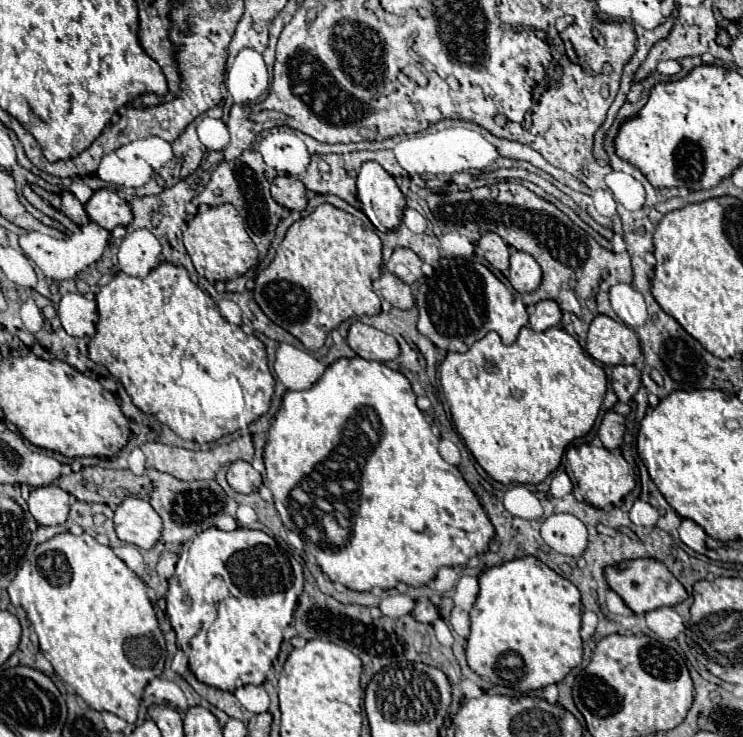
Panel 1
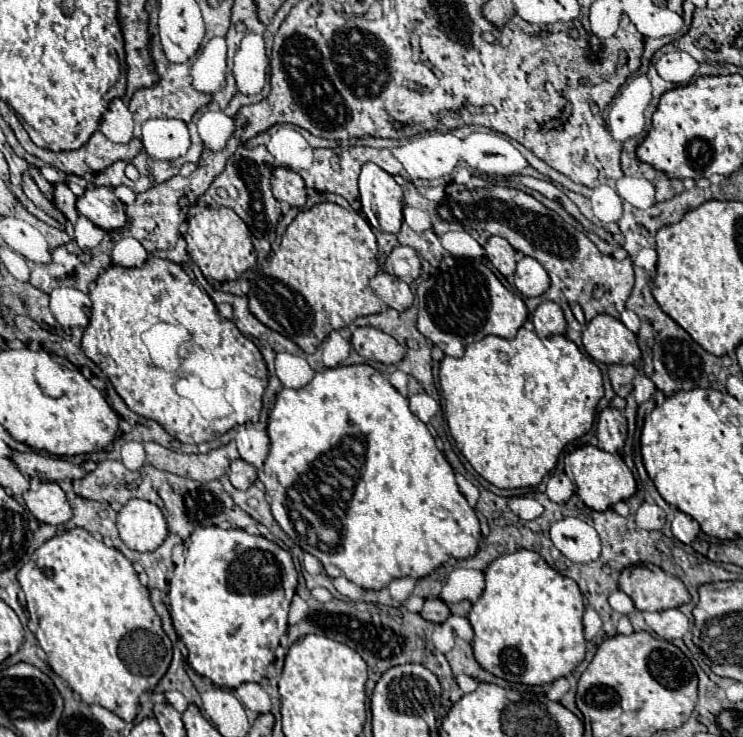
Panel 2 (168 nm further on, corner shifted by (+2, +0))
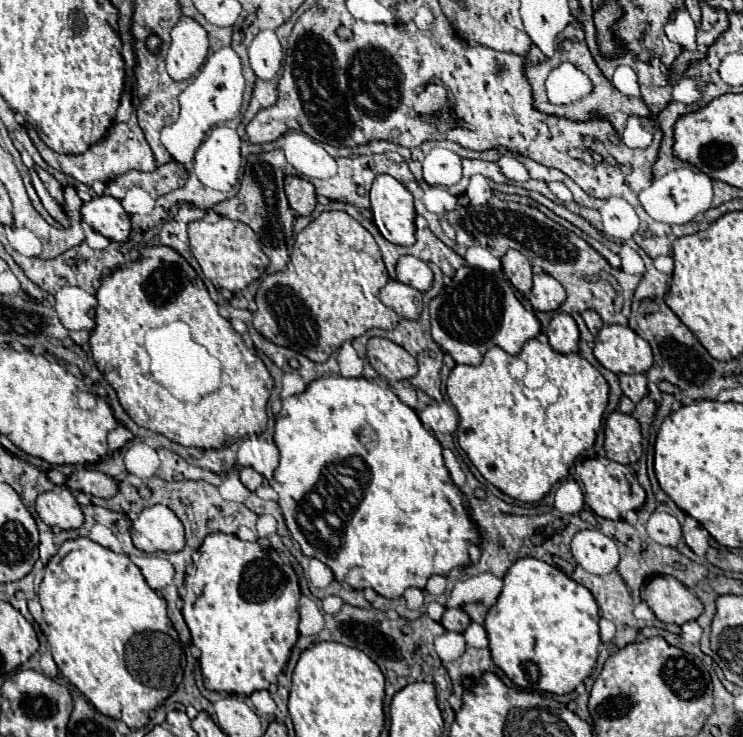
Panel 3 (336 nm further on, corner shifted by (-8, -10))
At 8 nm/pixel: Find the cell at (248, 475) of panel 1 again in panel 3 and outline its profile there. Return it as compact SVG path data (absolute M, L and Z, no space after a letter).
M242 467L240 471L240 481L244 483L246 489L250 491L256 491L260 485L264 485L264 477L256 471L252 471L252 467Z

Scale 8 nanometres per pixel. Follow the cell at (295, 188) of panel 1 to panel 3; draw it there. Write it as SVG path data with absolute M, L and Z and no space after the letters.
M298 175L286 177L284 185L286 185L286 197L290 201L290 207L300 215L310 215L316 207L314 185L308 179L302 179Z

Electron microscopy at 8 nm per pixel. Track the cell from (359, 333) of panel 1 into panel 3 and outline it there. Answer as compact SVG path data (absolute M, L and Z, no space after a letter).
M372 337L368 341L366 359L374 367L374 371L388 381L410 379L418 373L416 357L384 337Z

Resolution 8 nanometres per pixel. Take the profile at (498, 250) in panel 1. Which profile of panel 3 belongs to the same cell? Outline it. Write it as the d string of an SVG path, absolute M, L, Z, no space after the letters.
M508 249L506 255L502 257L502 269L520 293L532 289L532 265L520 251Z

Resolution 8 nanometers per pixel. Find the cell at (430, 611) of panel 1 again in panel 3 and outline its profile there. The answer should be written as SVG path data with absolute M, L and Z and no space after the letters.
M446 609L442 615L442 627L448 631L462 633L470 625L470 617L464 613L464 609Z

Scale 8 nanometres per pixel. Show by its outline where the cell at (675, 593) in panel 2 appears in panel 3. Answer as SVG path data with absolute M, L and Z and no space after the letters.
M670 575L652 577L640 591L642 601L654 611L658 621L686 623L696 619L704 607L694 591L688 591L678 579Z

